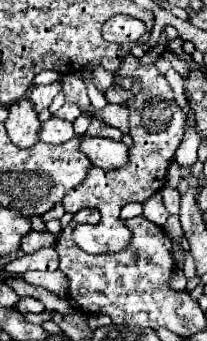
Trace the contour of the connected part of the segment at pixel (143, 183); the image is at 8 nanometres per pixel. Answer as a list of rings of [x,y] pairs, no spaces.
[[[128,55],[114,74],[114,83],[119,84],[121,79],[129,75],[133,81],[140,81],[142,91],[132,95],[126,101],[130,111],[130,137],[134,137],[134,145],[128,149],[128,163],[112,171],[90,167],[86,173],[86,179],[80,185],[72,187],[62,199],[64,209],[68,213],[80,211],[84,207],[96,207],[101,213],[100,223],[96,227],[80,225],[74,231],[76,245],[88,253],[112,253],[112,251],[122,251],[124,247],[128,247],[128,239],[132,239],[132,233],[122,223],[120,211],[126,203],[132,203],[132,201],[144,203],[148,197],[152,197],[156,191],[160,191],[166,185],[164,179],[166,179],[170,161],[184,135],[186,113],[178,107],[170,83],[156,69],[156,65],[141,66],[137,58]]]

